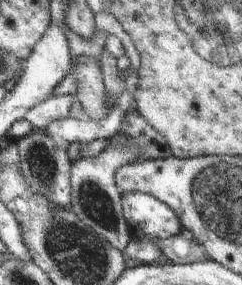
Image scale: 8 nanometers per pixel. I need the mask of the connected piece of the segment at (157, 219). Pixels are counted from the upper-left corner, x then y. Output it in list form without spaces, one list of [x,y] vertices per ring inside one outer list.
[[[145,192],[122,195],[123,215],[131,231],[143,232],[156,240],[175,237],[181,233],[182,223],[166,203]]]

